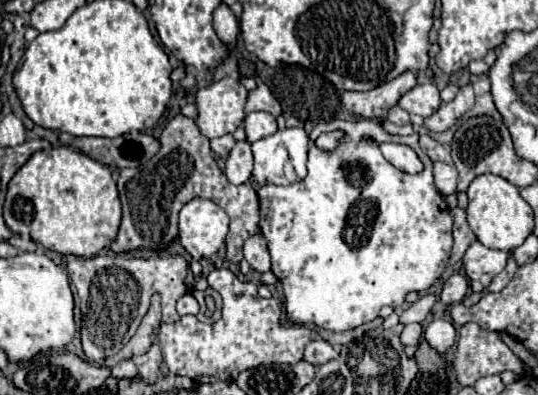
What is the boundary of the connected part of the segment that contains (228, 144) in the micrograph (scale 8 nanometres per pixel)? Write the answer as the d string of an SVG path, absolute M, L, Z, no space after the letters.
M226 134L226 136L220 136L220 138L210 140L210 148L214 150L214 154L220 156L220 158L224 158L224 160L228 158L230 150L234 148L234 144L236 144L236 140L234 140L232 134Z

